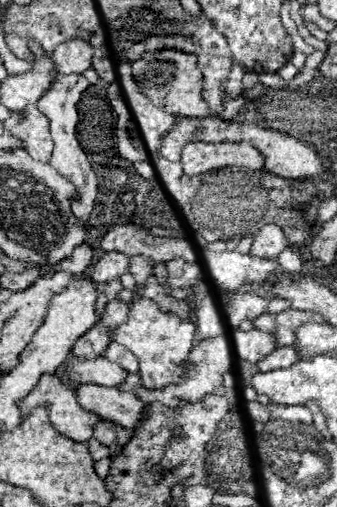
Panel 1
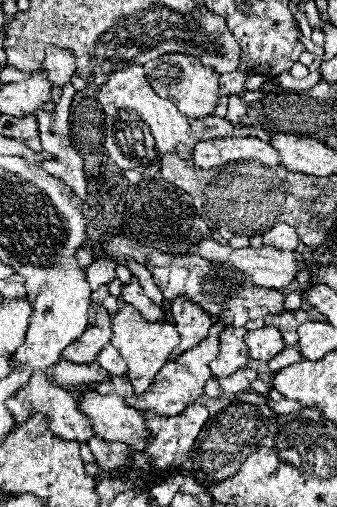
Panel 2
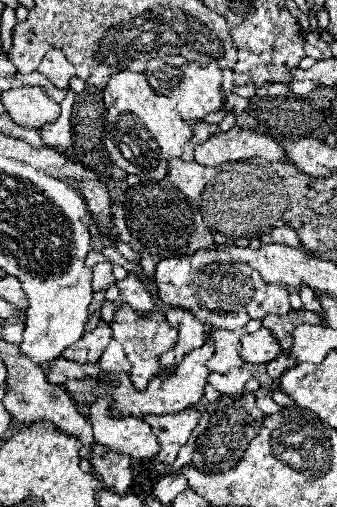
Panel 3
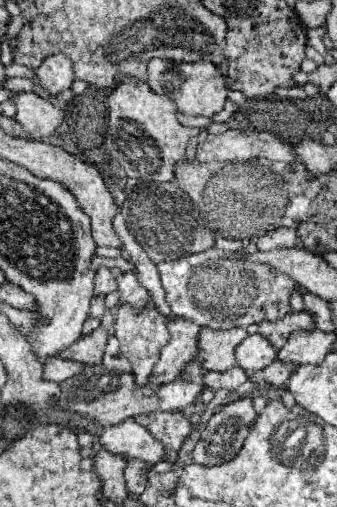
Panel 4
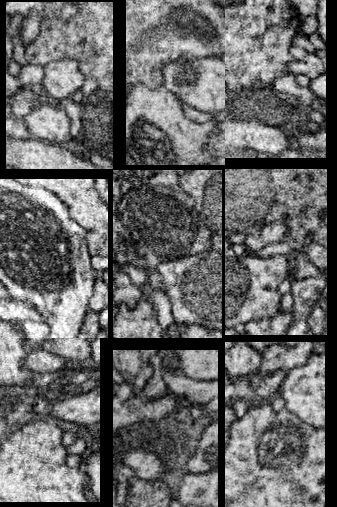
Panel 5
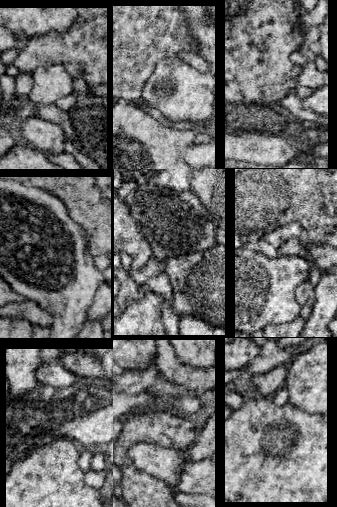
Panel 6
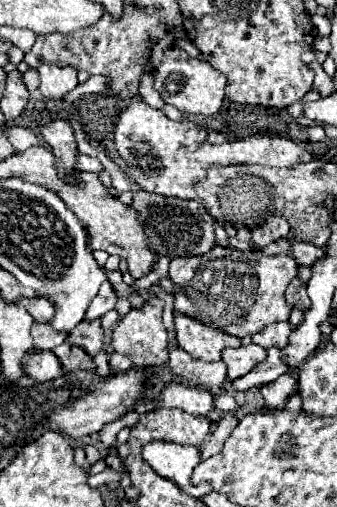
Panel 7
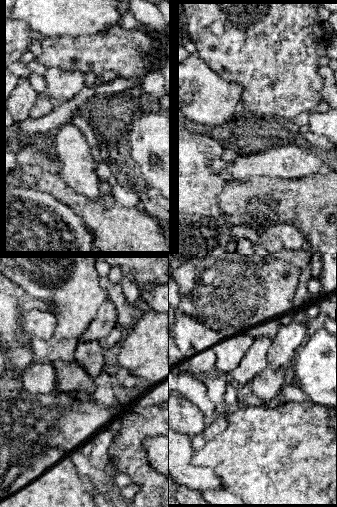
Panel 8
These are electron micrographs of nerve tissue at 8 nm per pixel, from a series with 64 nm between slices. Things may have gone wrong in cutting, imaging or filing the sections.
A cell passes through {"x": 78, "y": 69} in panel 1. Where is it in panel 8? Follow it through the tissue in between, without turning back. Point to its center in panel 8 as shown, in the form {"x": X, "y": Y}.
{"x": 61, "y": 85}

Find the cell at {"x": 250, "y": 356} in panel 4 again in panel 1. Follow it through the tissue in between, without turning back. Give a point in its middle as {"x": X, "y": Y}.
{"x": 255, "y": 345}

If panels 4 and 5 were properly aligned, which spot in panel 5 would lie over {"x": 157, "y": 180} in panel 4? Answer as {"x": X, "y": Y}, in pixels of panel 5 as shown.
{"x": 154, "y": 180}

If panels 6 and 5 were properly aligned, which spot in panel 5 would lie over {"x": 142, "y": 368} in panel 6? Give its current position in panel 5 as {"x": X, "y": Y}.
{"x": 145, "y": 377}

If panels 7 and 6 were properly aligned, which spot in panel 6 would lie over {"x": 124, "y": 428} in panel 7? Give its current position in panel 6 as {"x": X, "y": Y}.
{"x": 114, "y": 430}

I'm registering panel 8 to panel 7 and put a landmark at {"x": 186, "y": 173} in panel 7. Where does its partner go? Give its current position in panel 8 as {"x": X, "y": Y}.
{"x": 200, "y": 184}

